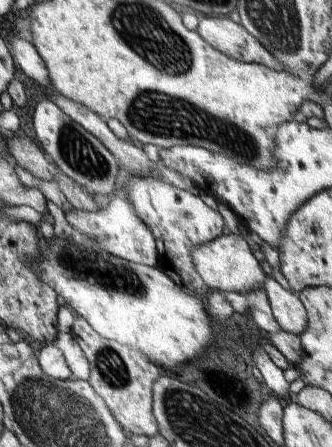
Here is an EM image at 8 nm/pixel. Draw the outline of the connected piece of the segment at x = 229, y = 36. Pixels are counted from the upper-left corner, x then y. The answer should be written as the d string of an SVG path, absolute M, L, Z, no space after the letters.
M229 16L204 17L199 21L197 30L204 41L228 57L244 62L264 64L276 71L284 70L281 63L265 47L262 47L262 44L249 31L246 31L242 24L234 22Z

